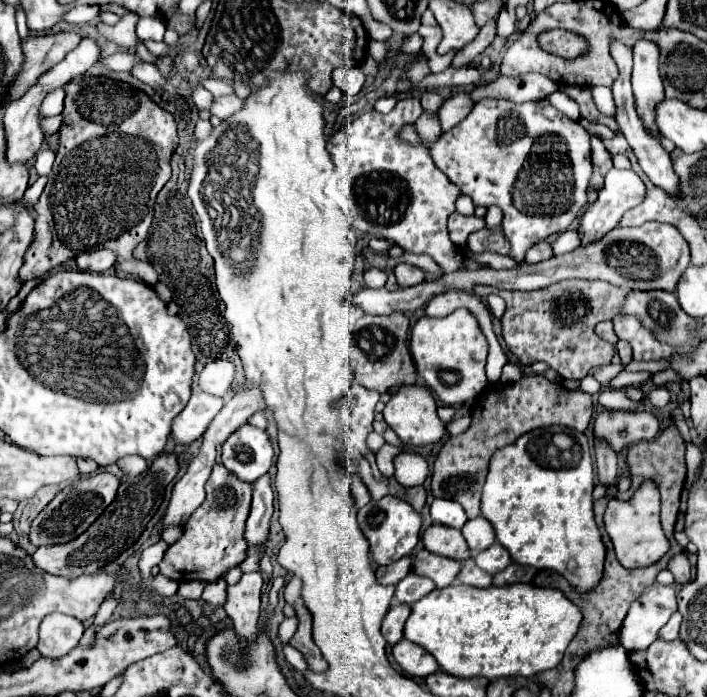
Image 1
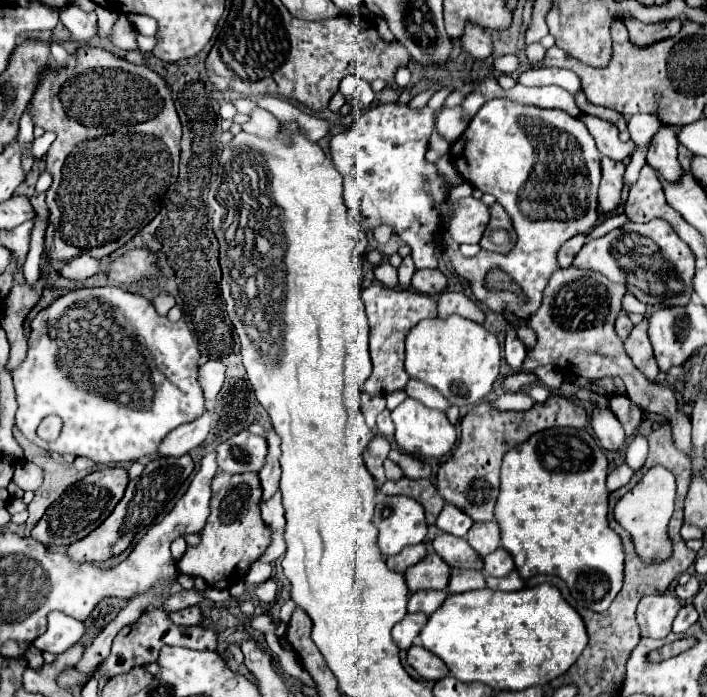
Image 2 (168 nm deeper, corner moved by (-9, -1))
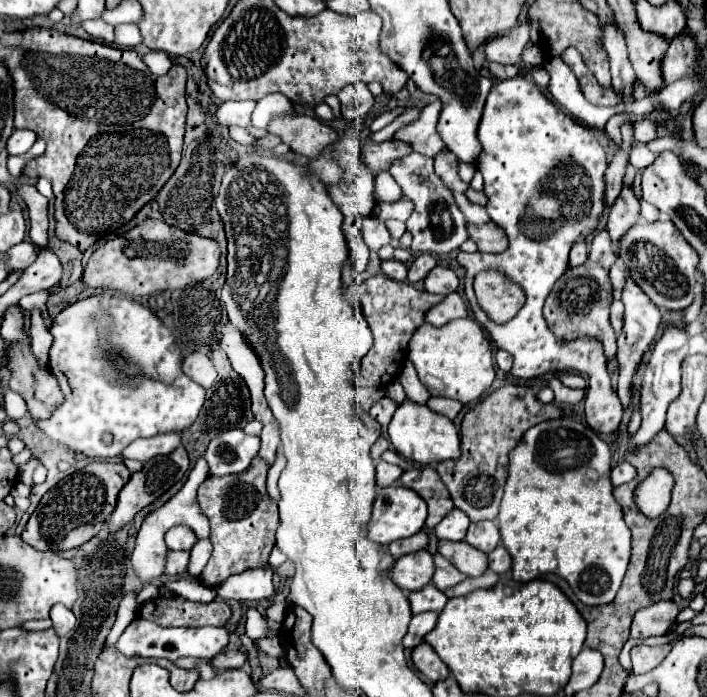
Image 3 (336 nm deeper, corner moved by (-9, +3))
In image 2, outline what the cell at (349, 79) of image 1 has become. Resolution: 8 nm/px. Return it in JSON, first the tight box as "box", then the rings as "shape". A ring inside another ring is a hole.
{"box":[339,76,375,110],"shape":[[[355,76],[343,78],[339,90],[345,94],[347,102],[351,102],[359,110],[365,110],[373,102],[373,98],[375,98],[375,94],[371,90],[371,84],[367,80],[355,78]]]}

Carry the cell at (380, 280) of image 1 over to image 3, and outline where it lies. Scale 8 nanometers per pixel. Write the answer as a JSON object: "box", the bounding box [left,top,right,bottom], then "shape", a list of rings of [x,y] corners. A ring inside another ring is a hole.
{"box":[381,260,407,282],"shape":[[[385,260],[381,264],[383,272],[393,278],[393,280],[399,280],[399,282],[405,282],[407,280],[407,266],[403,262],[397,262],[397,260]]]}

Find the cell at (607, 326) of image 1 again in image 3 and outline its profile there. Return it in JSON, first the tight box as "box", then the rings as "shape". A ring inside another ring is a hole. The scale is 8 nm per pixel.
{"box":[611,300,623,334],"shape":[[[613,300],[611,304],[611,326],[617,334],[623,328],[623,302],[621,300]]]}

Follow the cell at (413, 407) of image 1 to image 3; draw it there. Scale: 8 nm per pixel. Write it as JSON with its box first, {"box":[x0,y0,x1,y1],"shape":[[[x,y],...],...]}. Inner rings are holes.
{"box":[387,400,461,466],"shape":[[[405,400],[397,408],[397,412],[393,414],[393,418],[389,422],[387,432],[389,432],[389,440],[395,448],[395,452],[403,460],[409,460],[409,462],[415,462],[421,466],[437,466],[439,462],[455,460],[461,456],[461,446],[459,446],[461,440],[459,440],[455,424],[449,418],[435,414],[427,406],[415,404],[411,400]]]}

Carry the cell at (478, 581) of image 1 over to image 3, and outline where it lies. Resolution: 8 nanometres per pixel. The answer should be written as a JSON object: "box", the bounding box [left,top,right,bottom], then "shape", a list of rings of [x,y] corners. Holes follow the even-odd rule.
{"box":[431,552,467,590],"shape":[[[439,552],[433,554],[433,564],[435,564],[435,574],[431,578],[431,584],[437,586],[439,590],[447,590],[467,578],[459,570],[455,570],[455,566],[451,562],[447,562]]]}

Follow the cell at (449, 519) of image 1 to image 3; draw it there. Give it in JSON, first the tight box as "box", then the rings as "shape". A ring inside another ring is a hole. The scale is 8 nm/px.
{"box":[435,508,471,542],"shape":[[[455,508],[435,526],[435,536],[437,536],[437,540],[459,542],[459,540],[465,538],[465,532],[467,532],[469,524],[471,524],[469,518]]]}

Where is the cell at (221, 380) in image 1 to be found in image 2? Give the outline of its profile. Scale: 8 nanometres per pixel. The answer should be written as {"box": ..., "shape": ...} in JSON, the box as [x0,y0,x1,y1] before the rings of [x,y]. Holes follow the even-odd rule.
{"box":[199,360,225,400],"shape":[[[209,360],[199,368],[199,384],[205,392],[205,400],[215,400],[225,380],[225,364],[221,360]]]}

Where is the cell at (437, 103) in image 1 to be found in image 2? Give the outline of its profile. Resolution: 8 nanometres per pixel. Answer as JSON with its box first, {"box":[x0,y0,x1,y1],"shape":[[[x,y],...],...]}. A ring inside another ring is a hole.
{"box":[435,106,467,142],"shape":[[[461,106],[441,108],[437,114],[435,128],[447,142],[455,142],[467,128],[467,118],[463,118],[463,108]]]}

